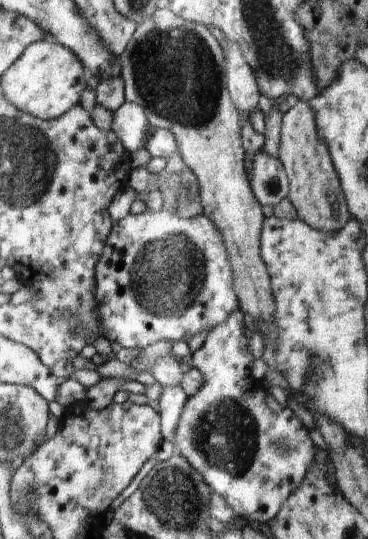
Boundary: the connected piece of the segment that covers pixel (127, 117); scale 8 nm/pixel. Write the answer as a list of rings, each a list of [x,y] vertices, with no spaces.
[[[125,100],[123,105],[113,112],[112,127],[122,146],[131,154],[145,145],[152,127],[144,109]]]

